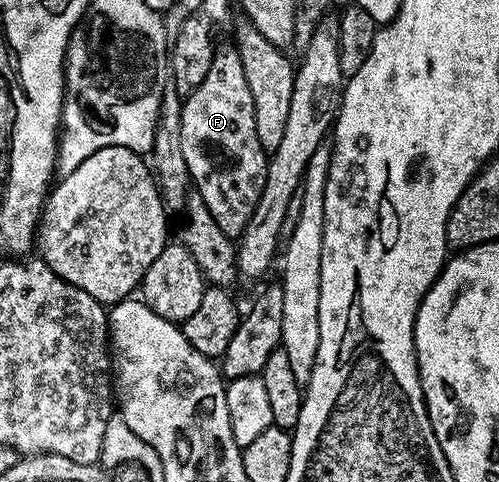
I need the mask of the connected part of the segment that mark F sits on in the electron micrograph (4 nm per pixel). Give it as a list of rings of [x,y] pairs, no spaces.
[[[218,47],[213,53],[207,78],[203,78],[203,82],[199,82],[199,86],[184,97],[181,105],[181,141],[183,158],[187,162],[196,195],[203,198],[211,218],[215,218],[223,234],[231,238],[240,237],[247,226],[247,218],[251,218],[255,210],[255,202],[259,202],[259,194],[263,194],[269,161],[267,150],[259,142],[259,134],[255,134],[255,102],[251,98],[251,86],[247,86],[247,74],[243,74],[241,53],[236,47]]]

